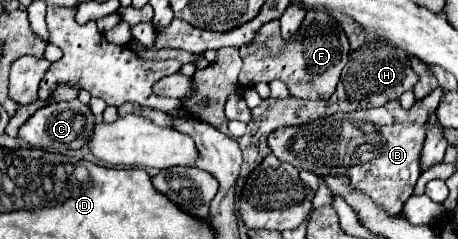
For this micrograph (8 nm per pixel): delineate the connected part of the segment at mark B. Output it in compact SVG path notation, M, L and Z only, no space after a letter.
M442 88L426 96L426 100L418 100L410 110L402 110L398 100L394 100L380 108L342 112L300 126L282 126L268 136L268 146L278 160L290 162L298 170L348 178L354 190L372 198L390 216L396 216L422 172L418 166L420 150L428 118L438 108L438 98L442 98Z

